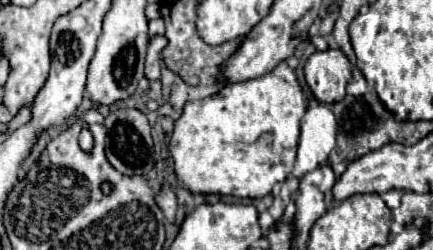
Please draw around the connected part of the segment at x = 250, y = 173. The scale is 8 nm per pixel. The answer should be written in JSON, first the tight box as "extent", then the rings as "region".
{"extent":[169,62,305,198],"region":[[[281,62],[273,72],[261,78],[227,84],[223,90],[209,98],[187,102],[183,116],[177,120],[175,132],[169,140],[175,174],[181,180],[183,188],[191,194],[263,198],[271,194],[275,184],[285,182],[287,174],[293,170],[299,140],[299,120],[303,114],[305,98],[295,78],[295,72],[287,66],[287,62]]]}

